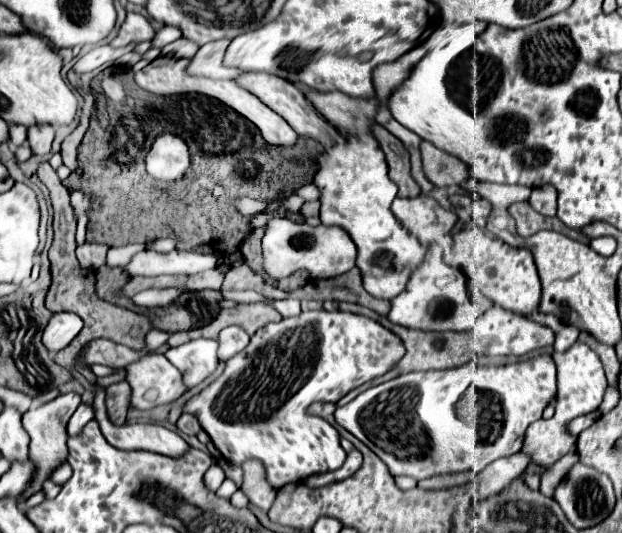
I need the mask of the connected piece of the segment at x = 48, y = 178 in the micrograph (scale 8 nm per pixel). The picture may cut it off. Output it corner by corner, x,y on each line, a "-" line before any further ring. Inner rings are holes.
42,163
38,167
38,179
48,187
50,191
50,201
52,201
52,209
54,209
54,241
52,241
52,247
48,251
48,257
50,257
50,263
52,263
52,287
48,291
48,299
46,299
46,307
56,313
56,309
60,311
70,311
70,313
76,313
78,317
82,317
84,321
84,329
80,331
78,335
78,347
66,347
62,351
58,351
54,355
54,359
58,361
58,365
70,369
74,367
74,357
76,353
90,341
94,339
112,339
116,343
122,343
134,351
142,351
146,347
146,333
152,329
152,321
146,317
146,315
138,315
134,311
128,311
128,309
122,309
118,305
112,305
112,303
104,303
98,295
96,295
96,281
94,281
94,273
88,273
88,269
82,271
76,255
74,255
74,249
76,249
76,219
72,215
72,209
70,209
70,203
68,203
68,189
60,183
56,171
48,165
48,163

